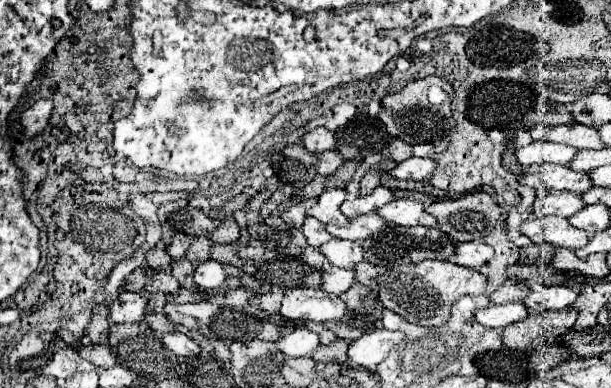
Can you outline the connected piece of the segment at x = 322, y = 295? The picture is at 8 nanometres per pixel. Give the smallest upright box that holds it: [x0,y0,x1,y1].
[281,287,347,323]

